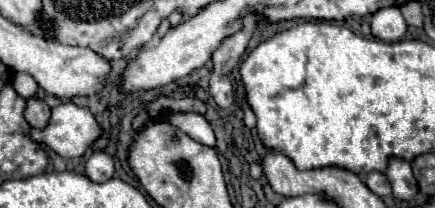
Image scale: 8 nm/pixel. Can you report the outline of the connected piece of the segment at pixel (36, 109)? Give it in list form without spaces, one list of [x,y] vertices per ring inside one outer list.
[[[28,98],[26,100],[26,108],[24,108],[24,118],[28,120],[30,126],[34,128],[44,128],[44,124],[48,124],[48,116],[50,116],[50,108],[42,98]]]

